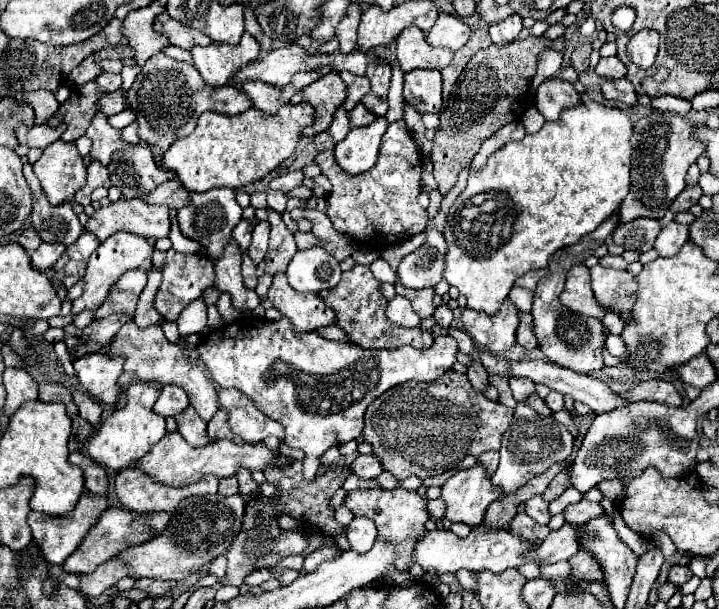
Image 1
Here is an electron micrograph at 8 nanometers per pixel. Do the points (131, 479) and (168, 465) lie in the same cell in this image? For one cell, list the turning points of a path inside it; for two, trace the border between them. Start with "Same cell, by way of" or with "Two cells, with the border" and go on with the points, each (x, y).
Two cells, with the border (133, 466), (140, 471), (146, 472), (147, 476), (150, 476), (151, 480), (154, 480), (156, 483), (175, 488), (196, 484), (207, 476)

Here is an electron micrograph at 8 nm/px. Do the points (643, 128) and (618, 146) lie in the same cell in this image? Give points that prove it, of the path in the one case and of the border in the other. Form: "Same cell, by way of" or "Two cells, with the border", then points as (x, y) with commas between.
Two cells, with the border (615, 214), (619, 211), (621, 202), (627, 197), (630, 190), (631, 156), (633, 151), (630, 139), (633, 135), (633, 122)

